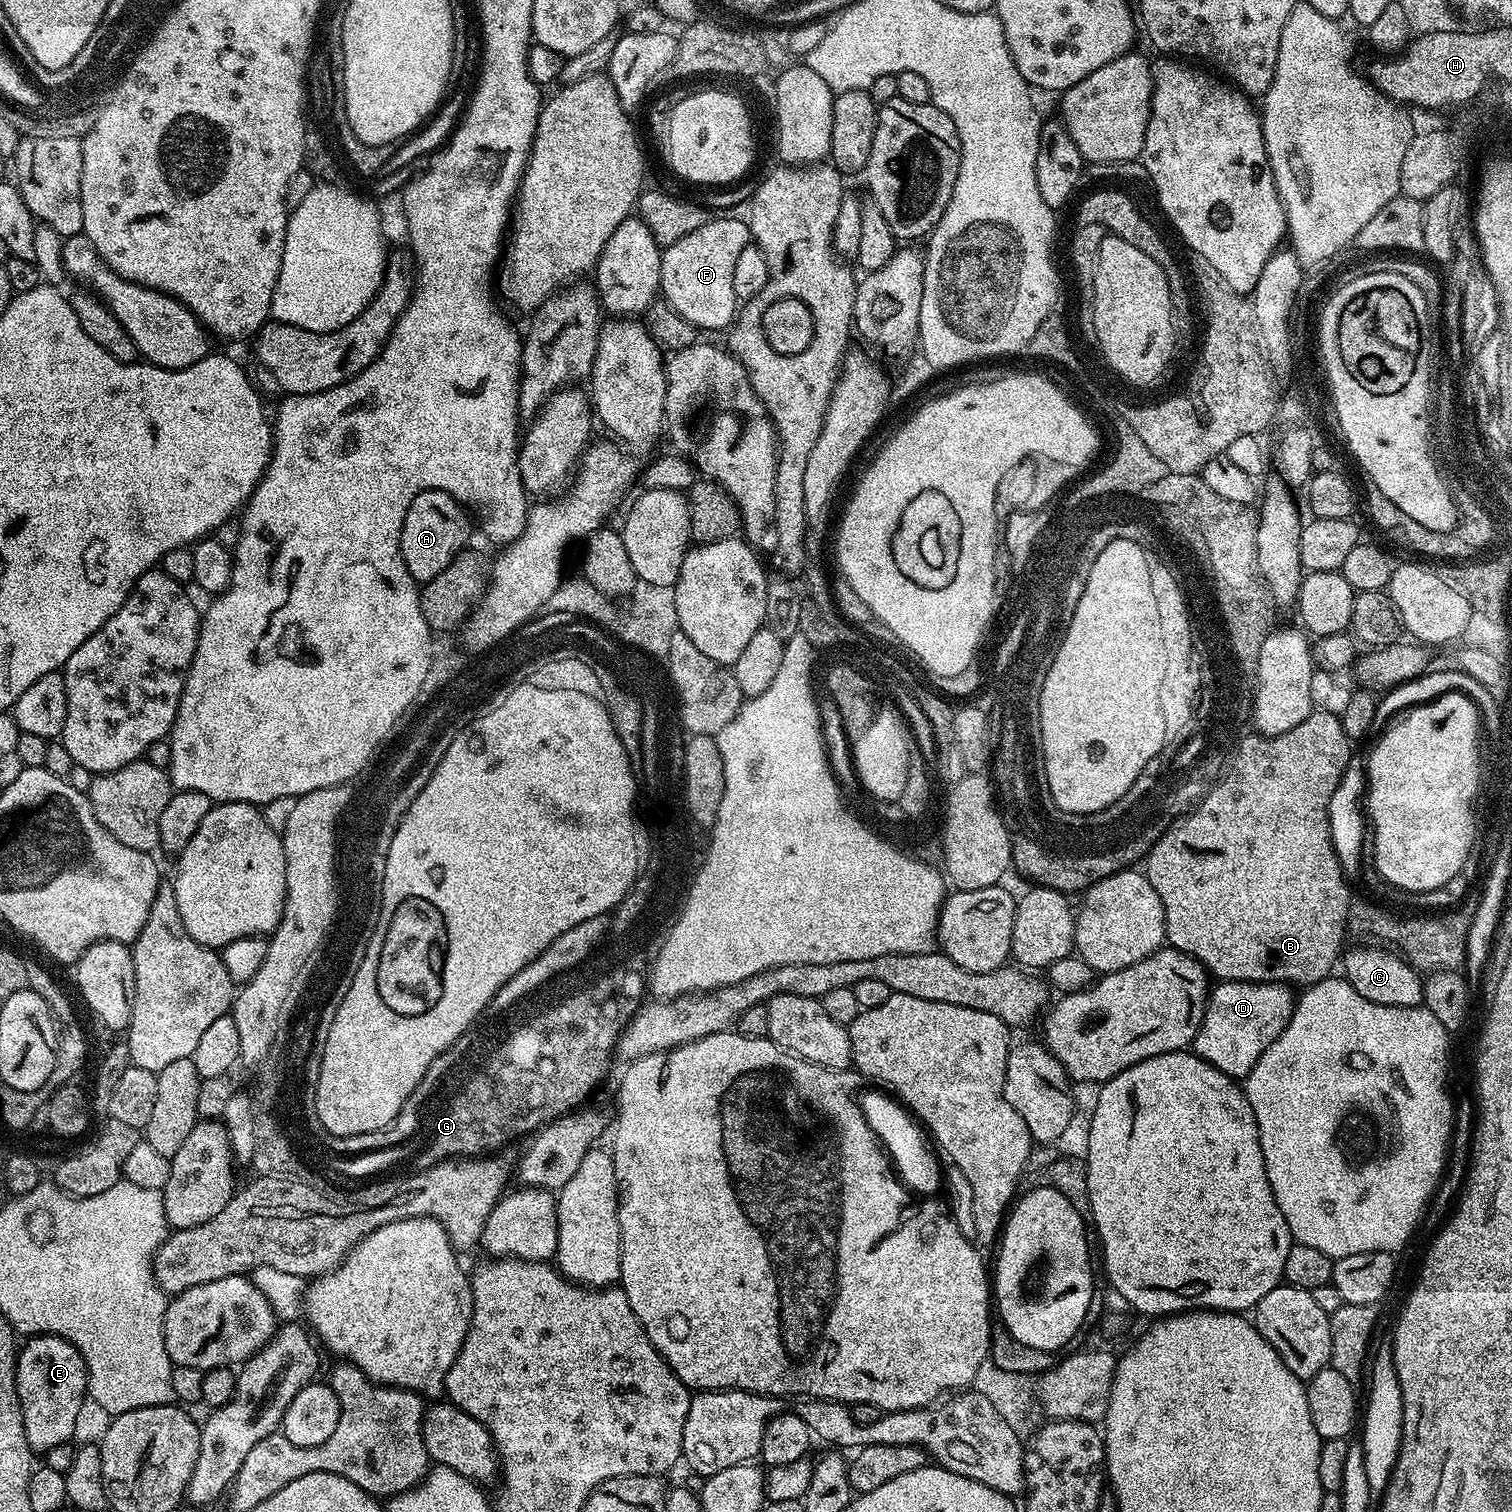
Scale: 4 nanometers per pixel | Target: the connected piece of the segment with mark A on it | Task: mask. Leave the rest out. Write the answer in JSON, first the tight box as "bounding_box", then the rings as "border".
{"bounding_box":[400,490,468,584],"border":[[[426,490],[418,494],[410,502],[410,510],[406,510],[406,522],[402,522],[402,534],[400,535],[400,557],[404,560],[404,570],[416,579],[417,584],[430,583],[446,570],[457,555],[463,552],[468,543],[468,516],[464,505],[457,502],[453,496],[442,490]]]}

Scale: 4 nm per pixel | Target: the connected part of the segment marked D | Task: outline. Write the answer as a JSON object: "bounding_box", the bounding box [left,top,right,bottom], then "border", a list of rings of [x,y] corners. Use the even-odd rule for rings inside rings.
{"bounding_box":[1190,980,1297,1078],"border":[[[1226,980],[1209,991],[1208,1005],[1198,1034],[1190,1048],[1207,1064],[1222,1070],[1222,1074],[1243,1078],[1258,1062],[1258,1058],[1282,1034],[1292,1017],[1297,997],[1287,984],[1255,984],[1249,980]]]}

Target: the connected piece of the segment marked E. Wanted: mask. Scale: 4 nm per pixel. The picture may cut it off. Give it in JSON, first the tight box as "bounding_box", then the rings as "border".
{"bounding_box":[16,1336,88,1454],"border":[[[33,1336],[23,1341],[16,1357],[16,1393],[20,1399],[20,1408],[24,1412],[26,1442],[33,1453],[47,1454],[54,1446],[69,1443],[76,1432],[76,1423],[80,1420],[80,1411],[88,1396],[88,1371],[82,1354],[70,1342],[60,1336]]]}

